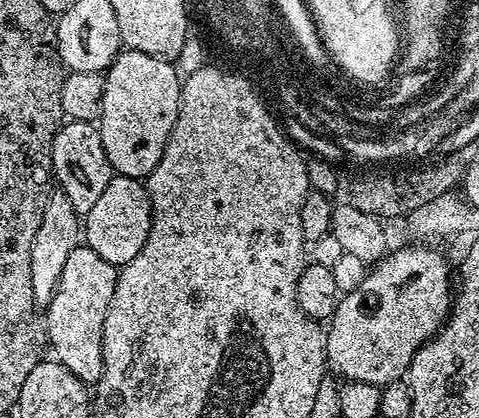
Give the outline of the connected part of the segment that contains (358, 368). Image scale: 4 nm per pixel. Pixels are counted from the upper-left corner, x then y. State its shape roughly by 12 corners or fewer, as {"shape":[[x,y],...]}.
{"shape":[[399,247],[332,313],[330,374],[384,385],[443,326],[453,267]]}

